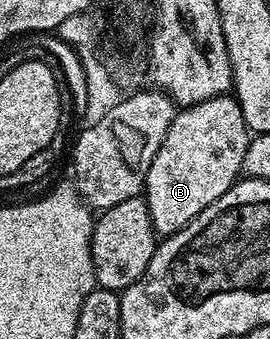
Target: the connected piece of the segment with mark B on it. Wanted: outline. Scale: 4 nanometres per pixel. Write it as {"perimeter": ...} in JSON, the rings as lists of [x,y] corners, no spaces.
{"perimeter":[[[236,96],[207,99],[178,111],[155,159],[151,159],[143,190],[151,223],[158,235],[178,233],[195,215],[215,203],[219,195],[237,184],[250,140]]]}

